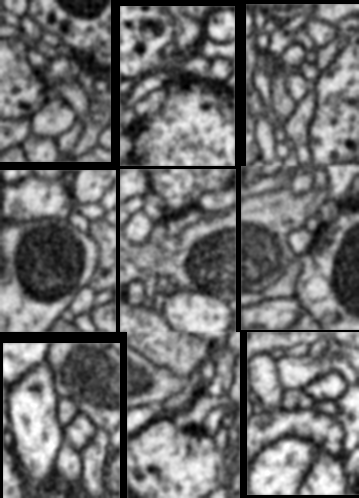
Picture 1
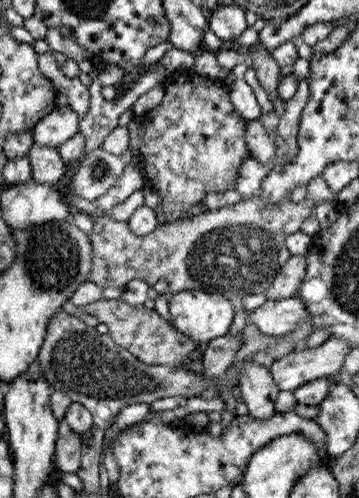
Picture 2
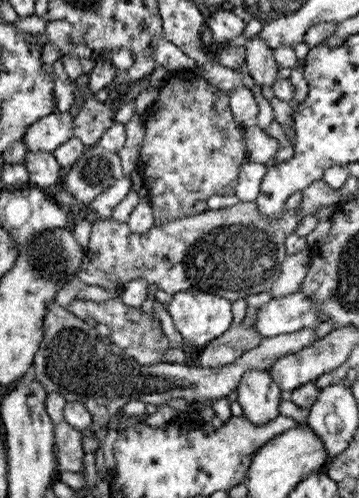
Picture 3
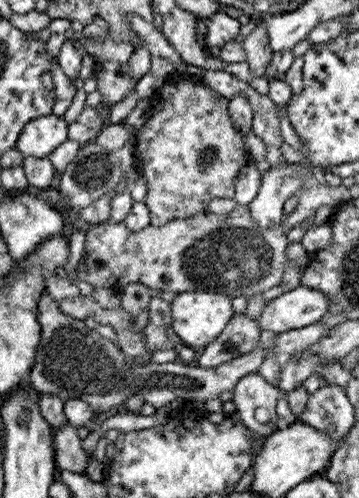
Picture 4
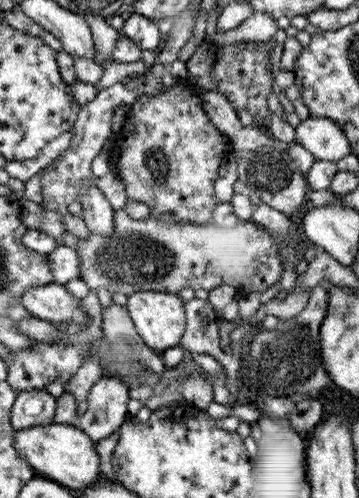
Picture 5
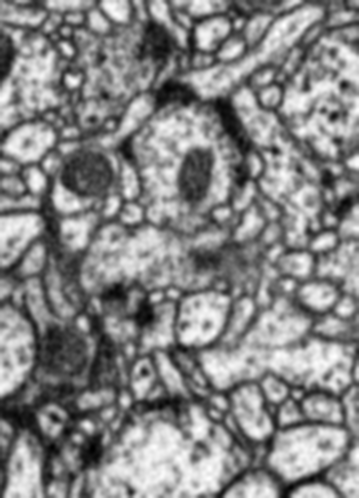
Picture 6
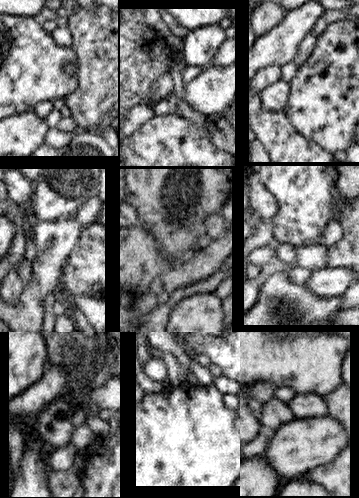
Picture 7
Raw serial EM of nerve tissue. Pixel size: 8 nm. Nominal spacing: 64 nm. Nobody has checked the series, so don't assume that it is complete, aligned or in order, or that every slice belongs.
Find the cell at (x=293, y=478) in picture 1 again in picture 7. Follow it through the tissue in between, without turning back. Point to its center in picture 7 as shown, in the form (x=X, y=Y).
(x=304, y=444)

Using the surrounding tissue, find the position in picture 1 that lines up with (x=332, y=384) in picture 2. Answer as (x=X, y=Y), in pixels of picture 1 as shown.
(x=340, y=381)

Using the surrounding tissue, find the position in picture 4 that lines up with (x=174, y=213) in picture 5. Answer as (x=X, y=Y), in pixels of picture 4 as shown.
(x=184, y=213)

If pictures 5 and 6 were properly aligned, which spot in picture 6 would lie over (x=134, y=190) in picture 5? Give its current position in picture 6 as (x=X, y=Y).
(x=224, y=190)

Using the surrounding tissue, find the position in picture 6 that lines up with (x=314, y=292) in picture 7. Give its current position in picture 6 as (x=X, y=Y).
(x=310, y=300)

